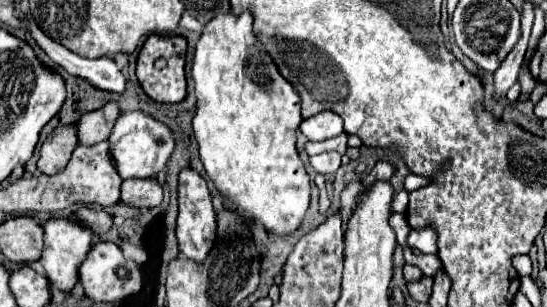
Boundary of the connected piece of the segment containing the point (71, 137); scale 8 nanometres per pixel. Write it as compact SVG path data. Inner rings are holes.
M57 126L41 146L41 156L37 168L43 174L57 174L65 168L71 158L71 152L79 144L75 126Z

